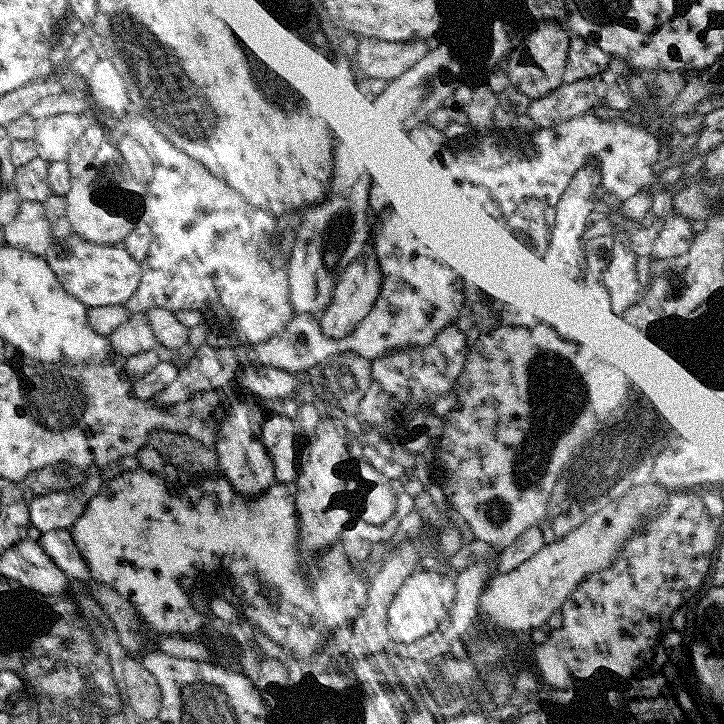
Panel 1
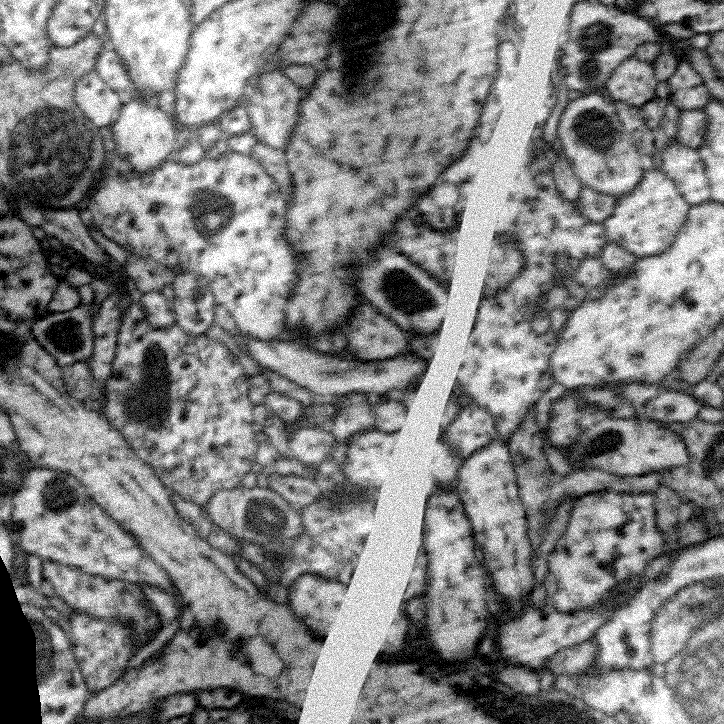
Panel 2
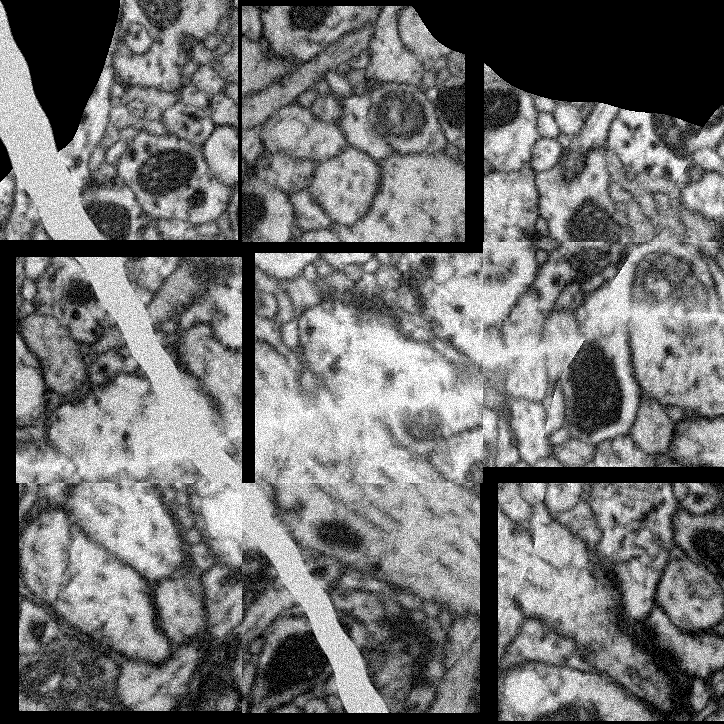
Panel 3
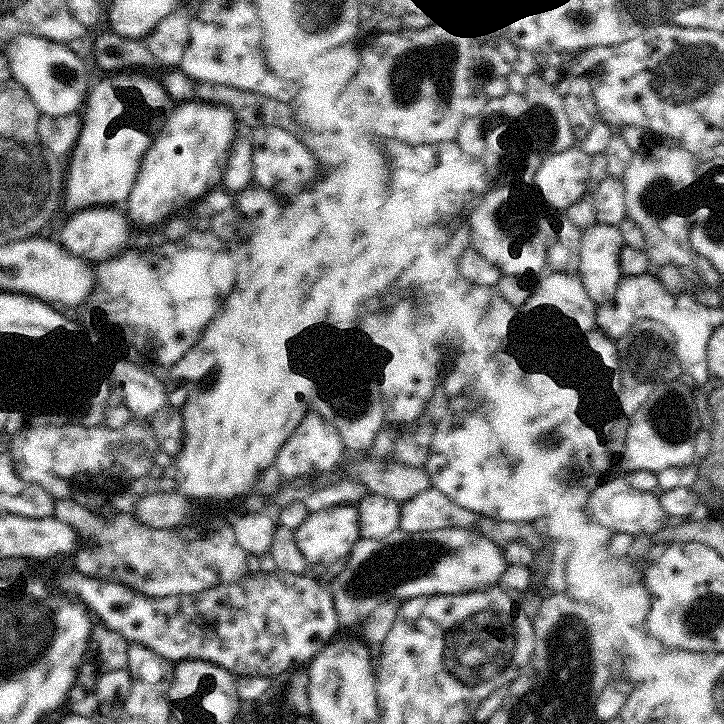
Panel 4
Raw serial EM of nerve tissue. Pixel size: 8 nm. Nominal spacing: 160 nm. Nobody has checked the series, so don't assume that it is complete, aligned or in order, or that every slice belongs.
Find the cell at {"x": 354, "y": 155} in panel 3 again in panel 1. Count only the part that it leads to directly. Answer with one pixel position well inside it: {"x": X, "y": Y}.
{"x": 108, "y": 276}

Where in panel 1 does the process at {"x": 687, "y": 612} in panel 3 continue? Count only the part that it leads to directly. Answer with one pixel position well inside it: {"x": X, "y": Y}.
{"x": 421, "y": 604}

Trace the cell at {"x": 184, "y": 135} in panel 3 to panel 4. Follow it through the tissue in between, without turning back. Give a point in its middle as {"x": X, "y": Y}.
{"x": 581, "y": 123}

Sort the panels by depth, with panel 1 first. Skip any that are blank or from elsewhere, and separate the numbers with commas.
1, 2, 4, 3

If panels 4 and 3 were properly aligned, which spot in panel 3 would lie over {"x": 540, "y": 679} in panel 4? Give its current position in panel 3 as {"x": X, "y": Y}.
{"x": 712, "y": 247}

